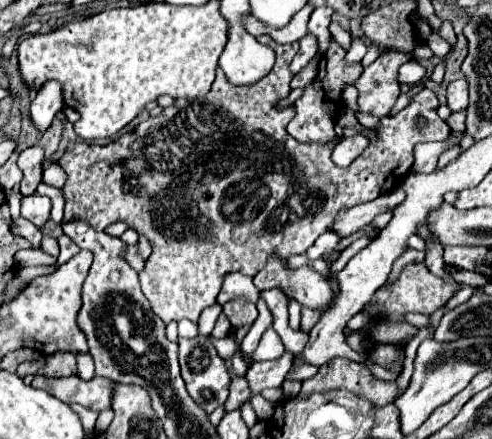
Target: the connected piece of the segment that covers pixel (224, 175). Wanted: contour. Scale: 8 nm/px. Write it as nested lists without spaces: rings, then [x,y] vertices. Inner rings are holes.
[[[267,37],[267,45],[277,53],[277,61],[271,69],[271,73],[261,79],[259,83],[255,83],[253,87],[235,87],[231,83],[225,81],[225,74],[217,65],[216,77],[213,82],[213,87],[209,89],[209,93],[201,99],[177,99],[175,105],[167,107],[163,111],[163,115],[159,117],[151,117],[151,123],[149,123],[149,129],[145,131],[133,131],[131,135],[125,135],[109,145],[89,145],[89,143],[83,143],[83,141],[71,141],[65,155],[59,159],[61,167],[65,169],[67,173],[67,181],[63,185],[63,193],[65,193],[65,217],[61,221],[61,225],[69,223],[69,221],[77,221],[77,219],[83,219],[87,221],[93,229],[97,231],[105,231],[107,225],[115,223],[115,221],[123,221],[127,223],[131,229],[135,229],[139,235],[145,235],[153,247],[151,251],[151,257],[147,259],[147,269],[139,273],[139,281],[141,281],[141,291],[143,295],[149,299],[153,311],[165,321],[179,321],[179,319],[191,319],[191,321],[197,321],[199,319],[199,313],[209,307],[209,305],[215,305],[217,303],[217,295],[221,291],[221,281],[223,281],[223,275],[229,273],[229,271],[241,271],[245,275],[255,275],[257,271],[261,271],[267,263],[269,263],[269,257],[281,257],[281,259],[287,259],[291,255],[299,255],[299,253],[305,253],[307,247],[313,245],[313,241],[325,233],[329,229],[329,225],[333,225],[333,217],[337,217],[337,213],[341,209],[349,209],[353,205],[359,205],[359,203],[365,203],[365,201],[373,201],[375,197],[379,197],[381,193],[385,193],[385,185],[387,185],[387,191],[397,187],[401,177],[393,175],[393,171],[397,169],[399,163],[409,163],[409,169],[413,165],[413,147],[415,143],[421,143],[421,141],[443,141],[449,137],[451,129],[449,125],[437,115],[437,97],[431,89],[423,89],[415,95],[415,99],[411,101],[409,107],[405,107],[403,111],[399,111],[397,115],[383,117],[379,121],[379,139],[377,141],[371,141],[369,147],[349,165],[349,167],[337,167],[335,163],[331,163],[331,151],[333,151],[333,145],[335,143],[329,143],[329,145],[317,145],[317,143],[299,143],[295,141],[293,137],[289,137],[289,133],[285,131],[287,123],[291,121],[291,115],[295,113],[295,107],[293,105],[287,105],[287,107],[279,107],[279,103],[289,97],[289,81],[291,81],[291,73],[289,73],[289,63],[291,59],[297,55],[299,51],[299,43],[289,43],[289,45],[281,45],[277,41],[273,41],[271,37]],[[421,115],[427,125],[423,129],[415,129],[415,117]],[[157,165],[163,165],[163,171],[157,169]]]

